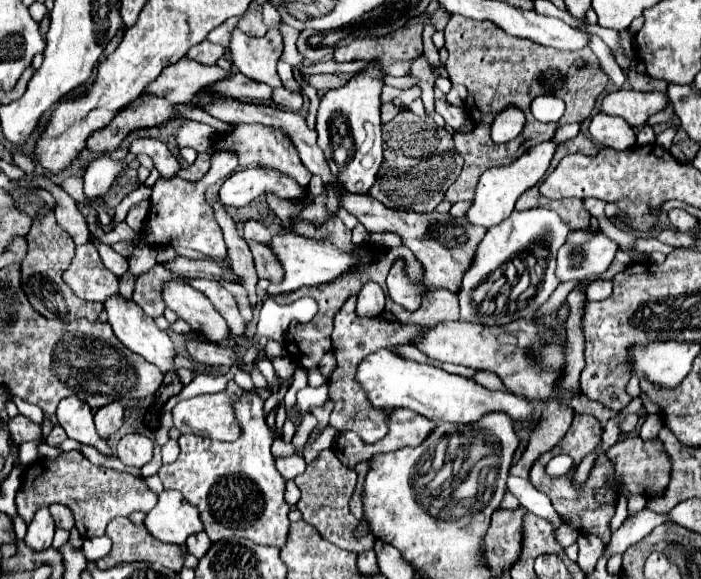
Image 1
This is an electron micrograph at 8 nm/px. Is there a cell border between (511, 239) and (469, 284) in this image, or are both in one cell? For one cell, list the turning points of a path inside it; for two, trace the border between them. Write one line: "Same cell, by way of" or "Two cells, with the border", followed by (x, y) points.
Same cell, by way of (504, 253)

